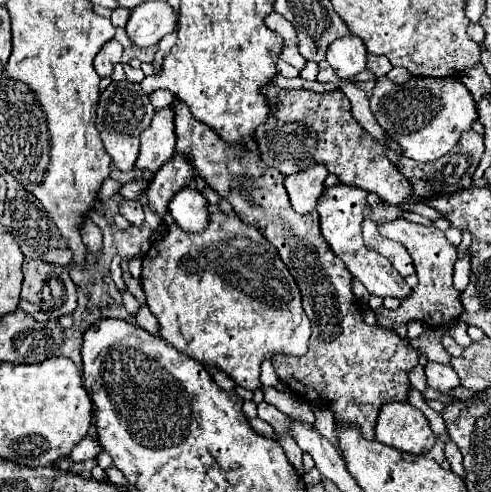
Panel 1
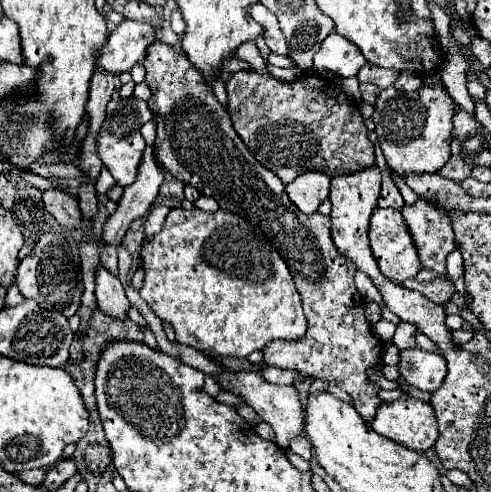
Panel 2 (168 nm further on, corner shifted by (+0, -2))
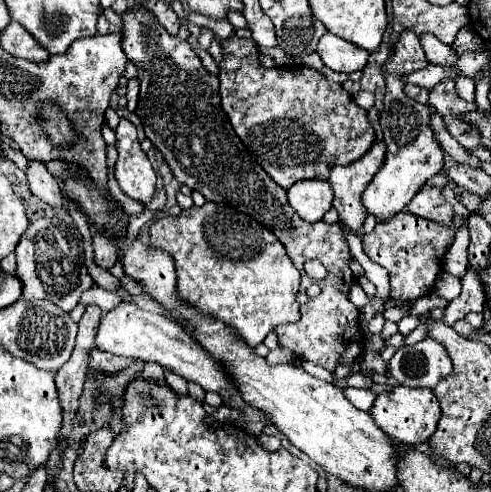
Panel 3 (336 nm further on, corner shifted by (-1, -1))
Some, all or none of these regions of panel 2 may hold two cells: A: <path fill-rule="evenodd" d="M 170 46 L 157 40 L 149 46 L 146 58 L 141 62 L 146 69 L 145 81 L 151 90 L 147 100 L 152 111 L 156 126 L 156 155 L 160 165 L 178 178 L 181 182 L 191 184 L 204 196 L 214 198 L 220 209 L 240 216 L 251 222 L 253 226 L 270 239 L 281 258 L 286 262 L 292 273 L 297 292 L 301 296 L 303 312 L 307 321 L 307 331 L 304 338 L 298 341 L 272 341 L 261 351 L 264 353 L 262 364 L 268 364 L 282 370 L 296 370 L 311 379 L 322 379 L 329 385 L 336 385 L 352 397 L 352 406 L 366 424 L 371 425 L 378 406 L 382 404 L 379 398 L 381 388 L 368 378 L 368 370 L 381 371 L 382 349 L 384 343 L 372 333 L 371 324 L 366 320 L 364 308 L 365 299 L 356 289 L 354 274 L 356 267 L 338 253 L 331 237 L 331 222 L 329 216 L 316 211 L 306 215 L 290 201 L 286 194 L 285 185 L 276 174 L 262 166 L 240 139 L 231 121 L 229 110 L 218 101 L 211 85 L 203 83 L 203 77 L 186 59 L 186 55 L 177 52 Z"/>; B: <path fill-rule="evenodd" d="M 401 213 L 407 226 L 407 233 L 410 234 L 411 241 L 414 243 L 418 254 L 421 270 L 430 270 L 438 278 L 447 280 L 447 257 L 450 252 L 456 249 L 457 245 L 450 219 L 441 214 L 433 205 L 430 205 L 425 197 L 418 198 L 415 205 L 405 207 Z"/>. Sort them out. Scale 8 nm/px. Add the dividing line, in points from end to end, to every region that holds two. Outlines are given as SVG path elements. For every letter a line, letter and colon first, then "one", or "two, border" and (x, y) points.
A: one
B: one

